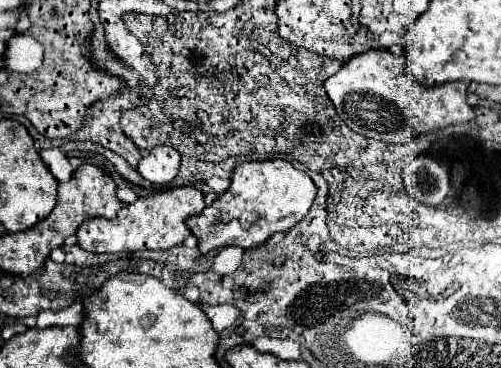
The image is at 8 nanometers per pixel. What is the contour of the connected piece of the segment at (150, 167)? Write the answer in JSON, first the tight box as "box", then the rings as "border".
{"box":[137,146,181,184],"border":[[[157,146],[139,162],[137,170],[145,180],[153,184],[165,184],[177,176],[179,162],[181,156],[173,146]]]}

